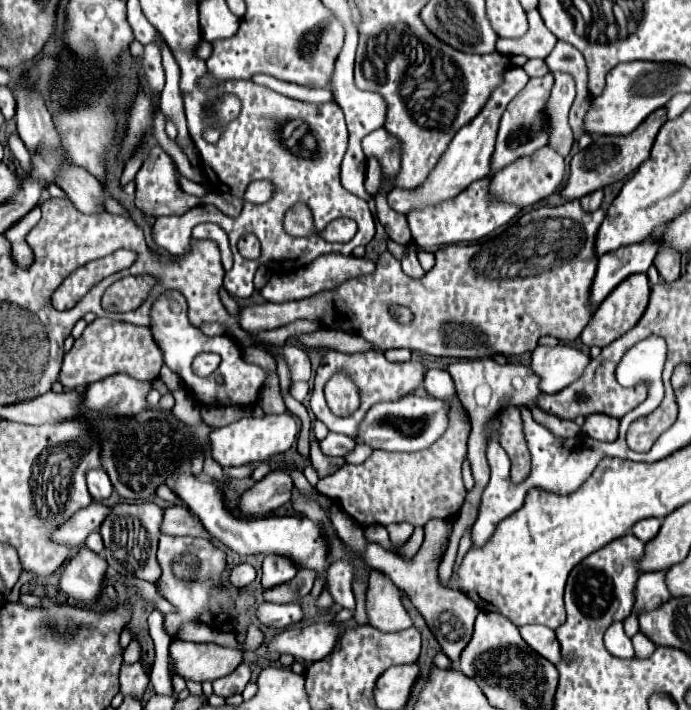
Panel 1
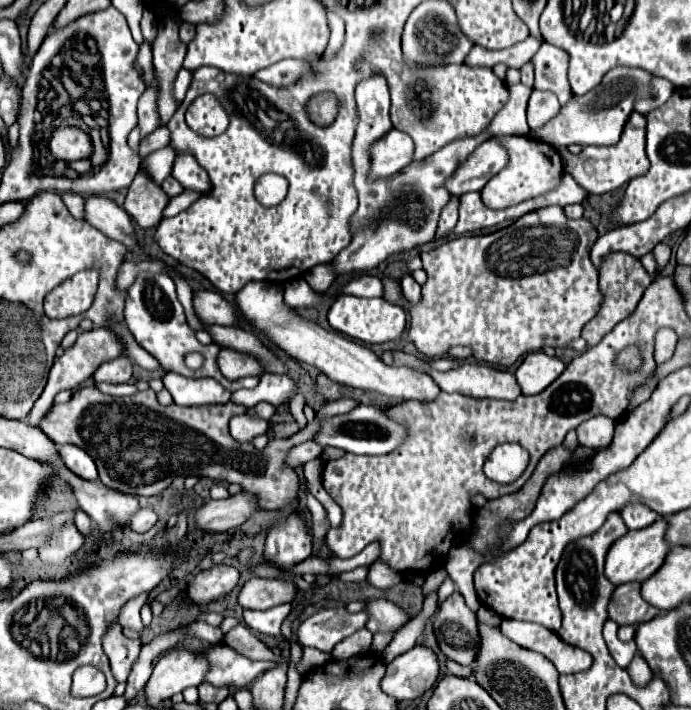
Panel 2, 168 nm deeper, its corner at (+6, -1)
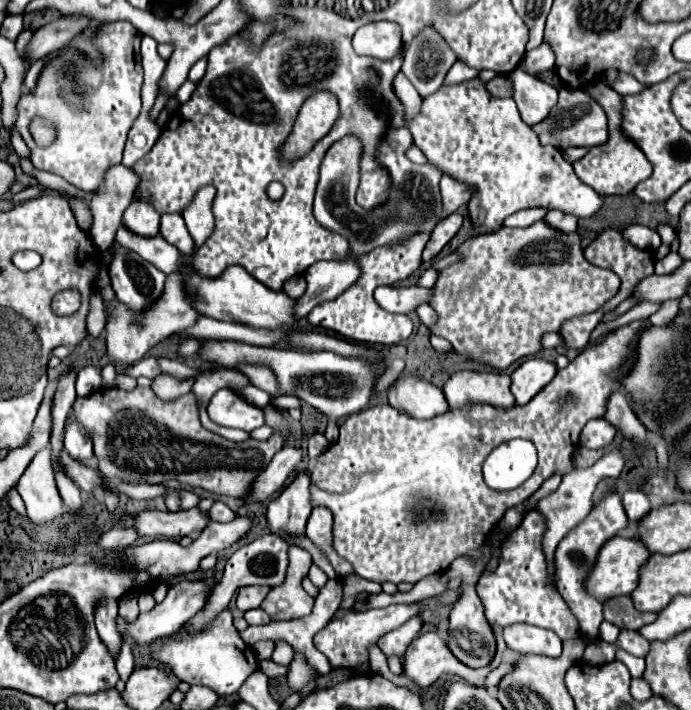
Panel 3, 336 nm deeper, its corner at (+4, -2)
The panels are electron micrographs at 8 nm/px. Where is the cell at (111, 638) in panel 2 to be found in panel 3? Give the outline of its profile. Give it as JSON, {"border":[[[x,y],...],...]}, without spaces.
{"border":[[[116,599],[100,601],[100,605],[96,609],[96,629],[112,657],[118,657],[120,649],[122,649],[122,635],[116,629],[116,617],[118,617]]]}

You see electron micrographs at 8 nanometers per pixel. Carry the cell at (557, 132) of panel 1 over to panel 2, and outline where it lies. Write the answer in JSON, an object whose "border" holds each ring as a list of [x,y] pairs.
{"border":[[[532,90],[528,108],[526,108],[530,128],[540,128],[542,124],[546,124],[546,120],[550,120],[550,118],[554,118],[554,114],[558,114],[558,108],[560,108],[560,102],[558,102],[556,94]]]}

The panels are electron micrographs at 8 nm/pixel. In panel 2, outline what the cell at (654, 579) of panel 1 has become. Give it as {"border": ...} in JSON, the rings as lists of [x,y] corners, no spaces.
{"border":[[[622,584],[614,588],[614,594],[610,596],[608,604],[608,618],[618,622],[620,626],[638,626],[644,622],[650,622],[654,616],[658,616],[660,610],[646,604],[640,596],[640,584]]]}

